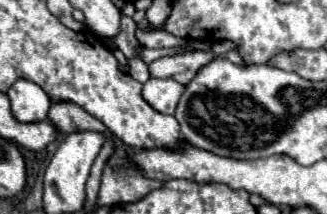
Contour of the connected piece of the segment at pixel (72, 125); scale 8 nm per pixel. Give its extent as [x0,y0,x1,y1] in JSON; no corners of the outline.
[47,101,107,133]

